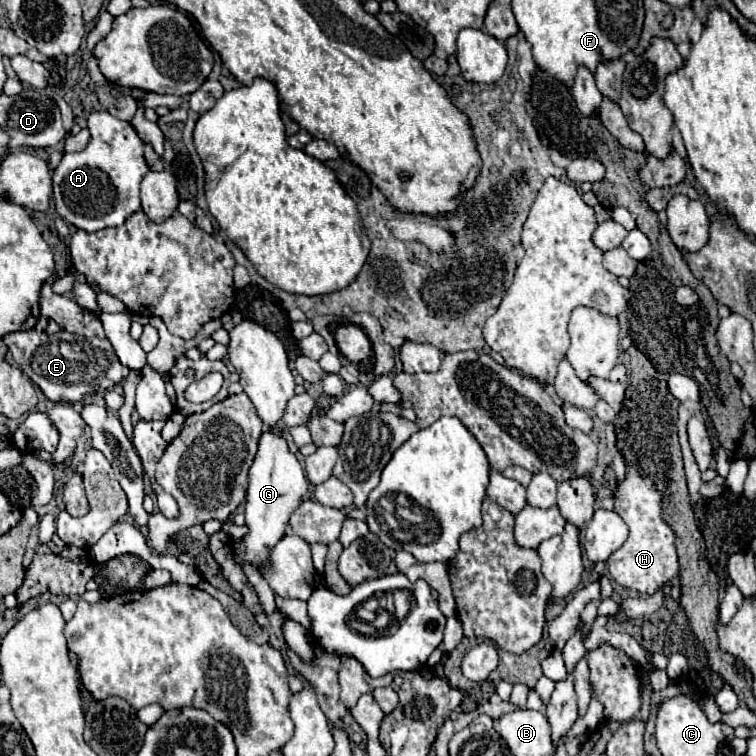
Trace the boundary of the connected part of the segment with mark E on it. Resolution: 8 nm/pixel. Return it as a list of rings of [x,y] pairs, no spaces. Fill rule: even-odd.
[[[36,329],[16,331],[4,337],[4,343],[22,373],[26,373],[50,401],[72,405],[100,389],[112,389],[124,379],[122,365],[108,339],[88,339],[68,331],[58,331],[52,335],[52,341],[60,343],[50,343],[50,337],[46,333],[38,333]]]

